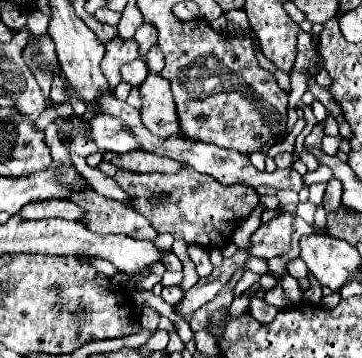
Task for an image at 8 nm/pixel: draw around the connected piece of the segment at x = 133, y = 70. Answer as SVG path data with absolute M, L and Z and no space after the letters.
M136 59L136 61L132 61L132 63L122 67L122 79L128 81L130 85L134 85L134 87L140 85L146 77L148 77L148 67L140 59Z

